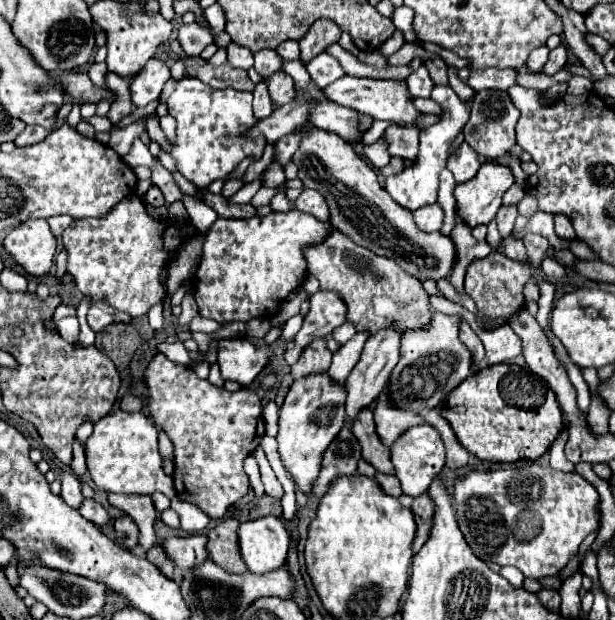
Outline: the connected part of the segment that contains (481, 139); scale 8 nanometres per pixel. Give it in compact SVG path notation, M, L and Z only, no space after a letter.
M494 89L478 91L474 97L474 113L470 113L470 121L466 123L466 129L464 129L464 141L484 157L498 157L504 151L508 151L510 145L516 143L514 127L518 117L520 113L510 101L508 91L494 91Z

